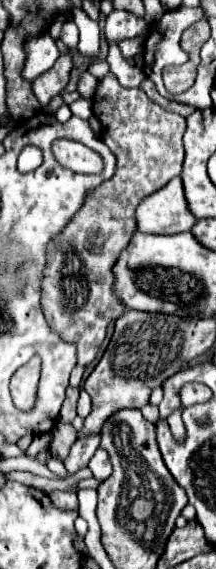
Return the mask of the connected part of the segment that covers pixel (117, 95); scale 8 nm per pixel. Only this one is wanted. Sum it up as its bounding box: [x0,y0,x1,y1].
[41,73,185,367]

